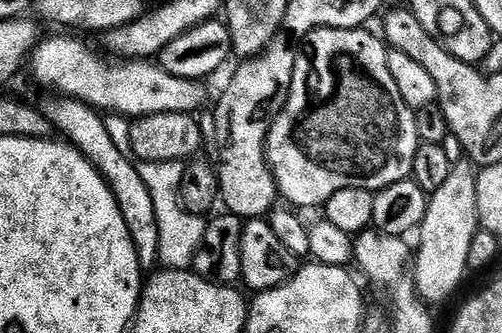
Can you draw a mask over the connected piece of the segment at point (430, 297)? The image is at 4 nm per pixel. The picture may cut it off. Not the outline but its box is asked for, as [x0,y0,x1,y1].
[414,159,480,305]

